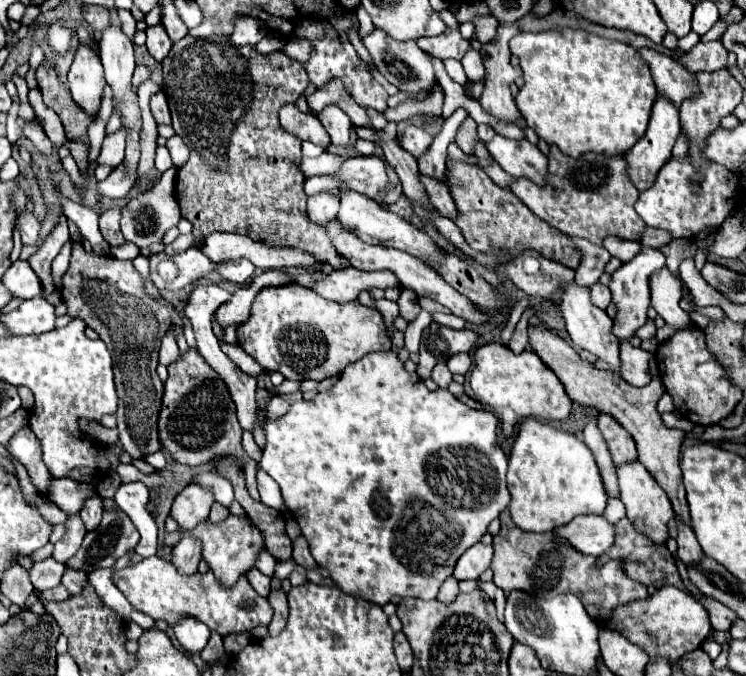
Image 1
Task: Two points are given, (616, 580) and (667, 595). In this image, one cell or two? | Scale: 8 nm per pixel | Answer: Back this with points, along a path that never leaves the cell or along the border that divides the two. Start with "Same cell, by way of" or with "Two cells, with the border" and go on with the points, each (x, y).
Two cells, with the border (609, 622), (609, 619), (614, 615), (614, 610), (617, 610), (619, 607), (624, 607), (624, 604), (630, 604), (630, 602), (644, 601), (649, 596)

